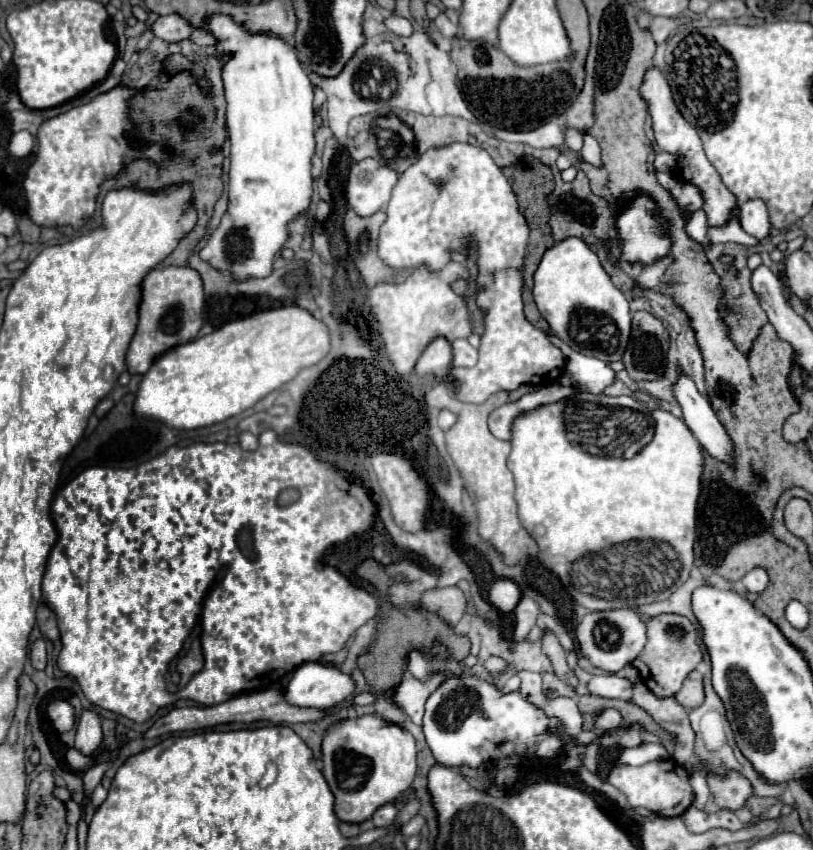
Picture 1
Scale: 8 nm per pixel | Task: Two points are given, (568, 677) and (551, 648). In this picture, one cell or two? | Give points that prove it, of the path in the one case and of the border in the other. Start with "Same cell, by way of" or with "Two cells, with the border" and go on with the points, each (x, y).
Same cell, by way of (560, 665)

